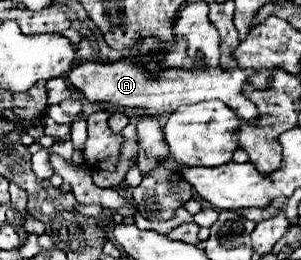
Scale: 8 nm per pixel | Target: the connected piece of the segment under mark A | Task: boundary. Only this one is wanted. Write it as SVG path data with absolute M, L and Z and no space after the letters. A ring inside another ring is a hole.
M124 58L112 64L102 62L82 62L68 70L66 80L72 88L80 90L88 102L112 104L120 108L146 108L154 114L172 114L182 104L198 104L204 100L220 100L232 110L240 110L240 118L246 122L258 120L258 108L244 96L244 88L248 86L248 78L252 70L230 68L222 70L220 66L210 70L158 70L158 74L150 74L142 70L136 62Z

